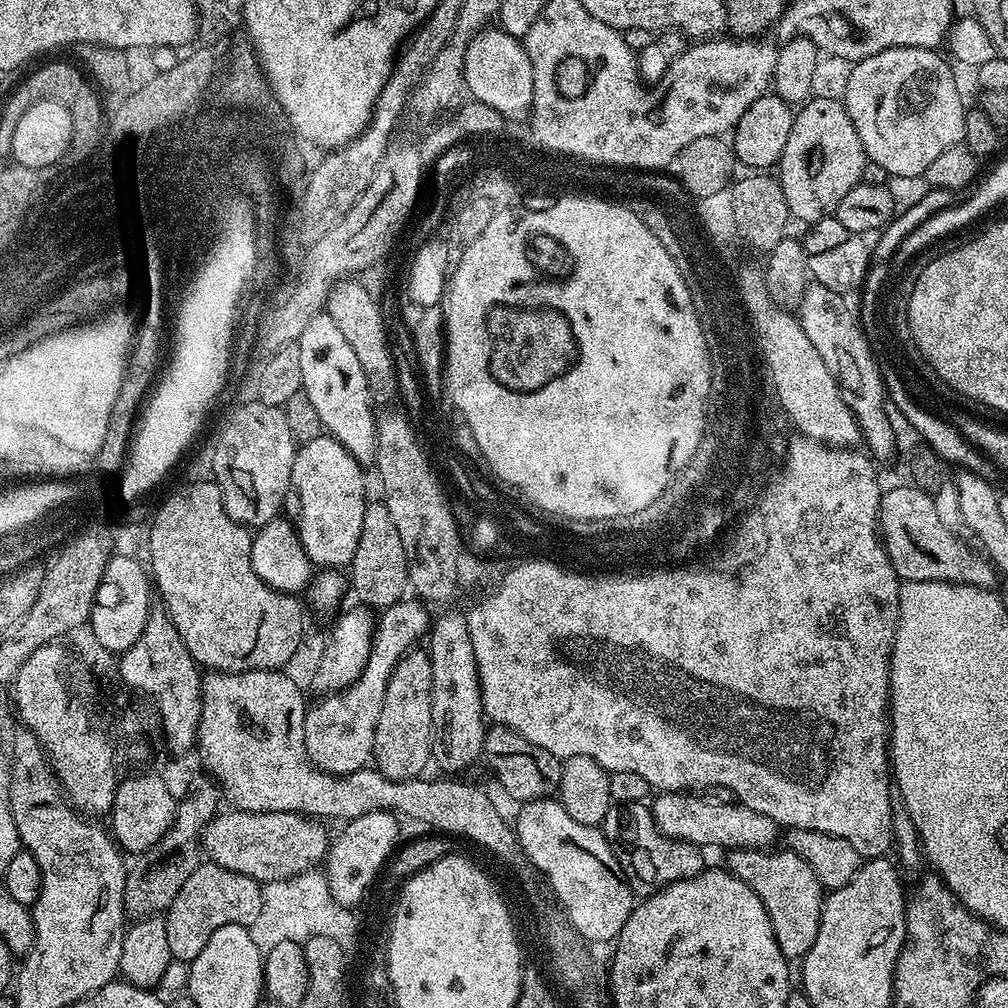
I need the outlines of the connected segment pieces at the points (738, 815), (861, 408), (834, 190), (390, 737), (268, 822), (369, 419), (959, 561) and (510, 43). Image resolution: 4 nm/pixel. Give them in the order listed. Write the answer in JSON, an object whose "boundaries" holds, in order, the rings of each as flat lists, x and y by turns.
{"boundaries":[[[660,792,657,800,651,801,652,817,666,834,675,840,685,840,697,844,702,850,708,848,758,848,768,850,772,844,782,836,781,825,773,822,766,814,758,814,758,810,750,810,750,806,739,802,727,804,724,800,707,800,704,794,689,794,682,792]],[[815,282,809,283,798,307,798,319,802,330,806,330,806,338,810,338,818,354,822,354,822,362,826,362,840,383,840,393,858,422,863,443,868,443,867,451,880,461,897,451,894,432,887,417,890,404,886,399,885,375,881,365,876,365,877,353,868,344,857,313,854,308,852,312,851,306,844,300,847,299,841,293]],[[809,99,794,115,792,133,778,165,778,179,786,194,789,213,795,219,797,216,807,222,831,217,842,198,865,179,864,164,868,163,862,138,858,138,858,130,854,130,854,122,844,109,843,99]],[[409,650,396,662,386,698,382,698,382,714,374,730,374,764,383,775,395,782,419,777,434,756,432,731,432,660,427,651]],[[227,811,214,816,201,832,201,849,211,863,254,878,261,884,294,878,325,863,330,849,330,832,328,836,319,819,298,812]],[[327,314,311,318,298,341,302,358,301,389,314,402,314,410,318,410,318,418,322,418,325,433,332,436,362,466,368,466,376,458,376,417,372,412,374,397,368,390,366,374,362,370,358,358,350,342,338,330,338,322]],[[901,486,885,491,880,498,878,527,886,554,901,581,937,580,989,590,997,587,998,572,992,562,952,533,954,531,950,525,939,517,933,497,922,490,913,486]],[[500,26,481,28,466,50,464,82,475,99,486,102,486,106,494,106,494,110,501,112,509,121,519,121,531,110,534,91,532,63,521,37,511,36]]]}

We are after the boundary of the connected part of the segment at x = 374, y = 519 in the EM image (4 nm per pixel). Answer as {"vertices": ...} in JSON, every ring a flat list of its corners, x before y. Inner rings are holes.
{"vertices":[[368,502,364,505,362,534,358,538,358,550,354,550,354,558,350,565,350,588,351,591,352,588,356,591,355,599,372,610,394,606,405,599,409,591,406,550,402,550,402,538,398,538,398,529,394,527,394,521,390,519,390,510,386,510,383,502]]}

